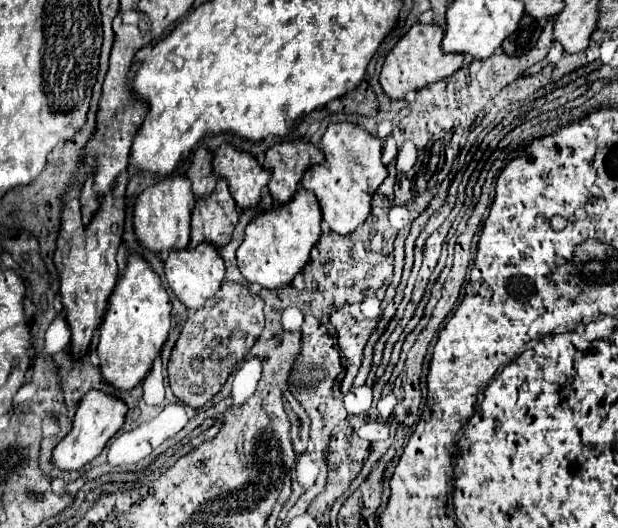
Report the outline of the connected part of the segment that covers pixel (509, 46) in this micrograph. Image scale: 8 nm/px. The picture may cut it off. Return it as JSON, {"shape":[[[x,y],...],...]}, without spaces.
{"shape":[[[523,16],[517,30],[503,42],[505,54],[509,52],[511,56],[521,56],[527,54],[539,40],[541,34],[541,22],[535,20],[533,16]]]}

